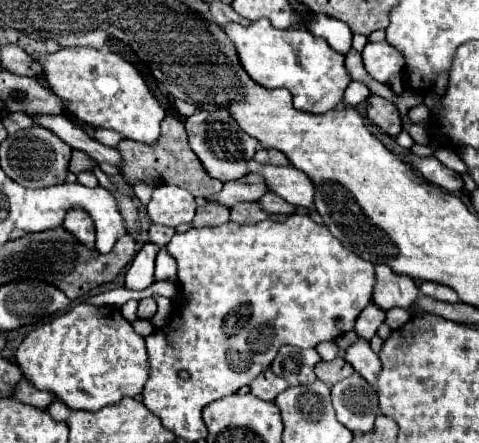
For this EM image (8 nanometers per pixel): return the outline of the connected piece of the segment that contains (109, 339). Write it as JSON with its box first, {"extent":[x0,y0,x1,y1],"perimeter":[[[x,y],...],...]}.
{"extent":[16,303,150,411],"perimeter":[[[78,303],[64,315],[28,333],[16,351],[16,363],[20,365],[24,377],[34,383],[34,387],[50,391],[70,409],[82,411],[98,411],[106,405],[118,403],[122,397],[138,397],[150,375],[144,339],[132,329],[132,323],[120,315],[118,307],[96,307],[90,303]]]}

